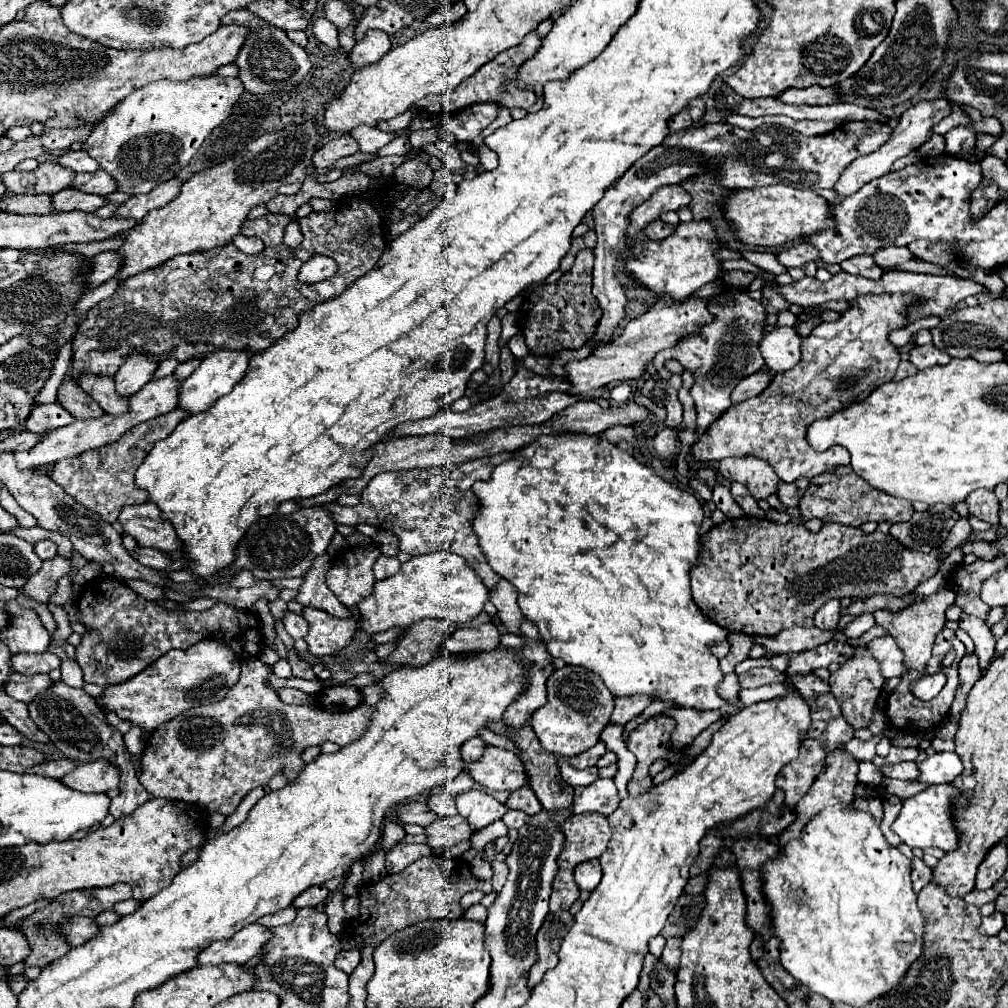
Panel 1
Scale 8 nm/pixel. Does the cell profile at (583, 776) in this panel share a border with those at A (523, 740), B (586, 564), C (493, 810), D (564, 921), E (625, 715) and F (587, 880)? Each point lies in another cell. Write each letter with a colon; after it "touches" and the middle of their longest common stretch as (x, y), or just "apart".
A: touches (560, 774)
B: apart
C: apart
D: apart
E: apart
F: apart

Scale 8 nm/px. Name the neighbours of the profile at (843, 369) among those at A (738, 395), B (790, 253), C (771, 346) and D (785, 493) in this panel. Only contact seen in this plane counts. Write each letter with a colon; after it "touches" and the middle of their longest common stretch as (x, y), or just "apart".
A: touches (757, 394)
B: apart
C: touches (795, 364)
D: touches (795, 480)

